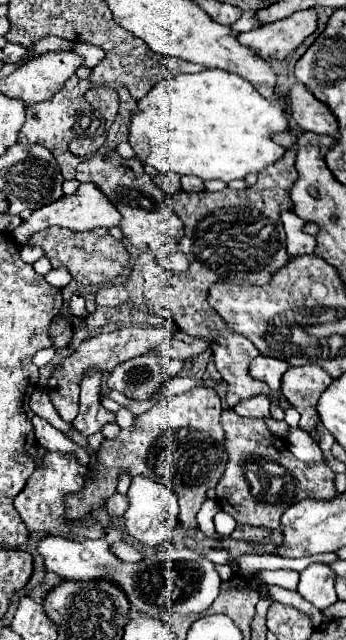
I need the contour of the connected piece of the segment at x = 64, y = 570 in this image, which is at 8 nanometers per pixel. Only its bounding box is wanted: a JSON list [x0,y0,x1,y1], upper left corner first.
[37,522,221,616]

